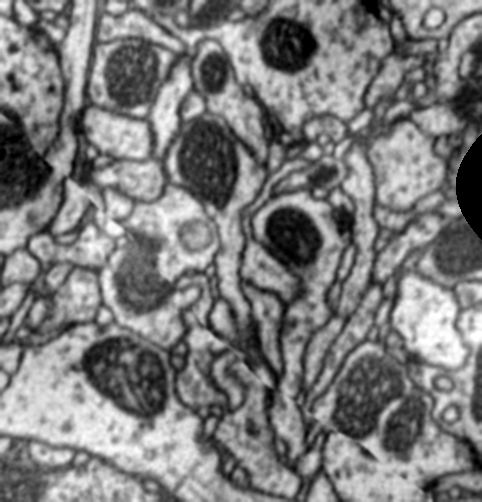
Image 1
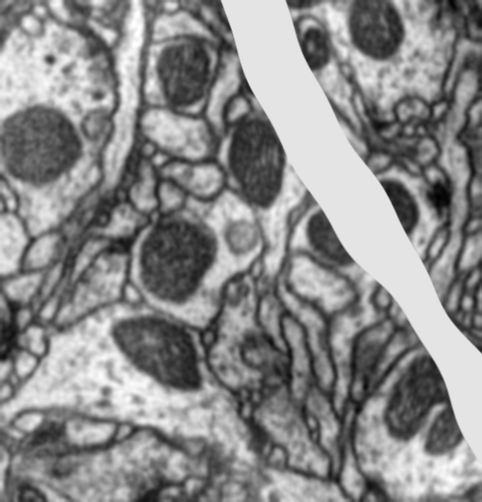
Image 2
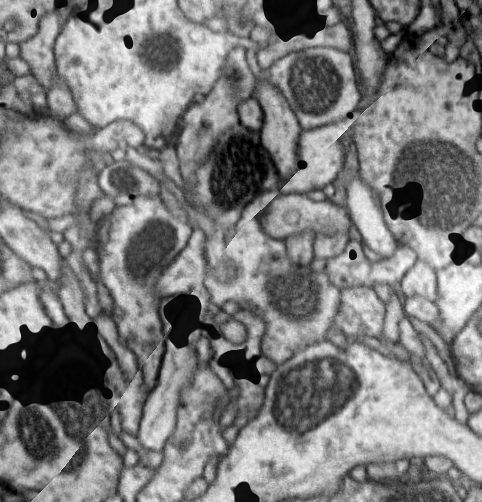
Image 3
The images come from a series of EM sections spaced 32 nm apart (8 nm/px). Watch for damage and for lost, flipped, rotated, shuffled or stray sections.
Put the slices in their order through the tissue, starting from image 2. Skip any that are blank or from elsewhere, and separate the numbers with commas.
2, 1, 3

